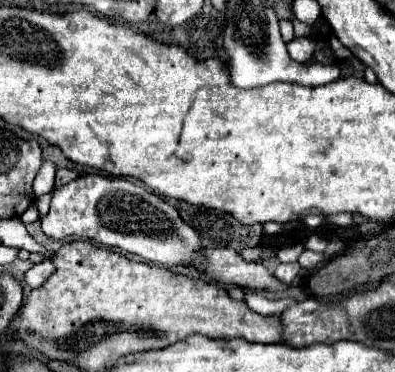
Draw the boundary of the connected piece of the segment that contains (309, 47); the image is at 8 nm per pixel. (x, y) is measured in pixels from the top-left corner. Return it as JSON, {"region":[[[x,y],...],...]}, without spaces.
{"region":[[[294,37],[288,43],[288,53],[294,61],[306,63],[314,55],[314,41],[310,37]]]}

